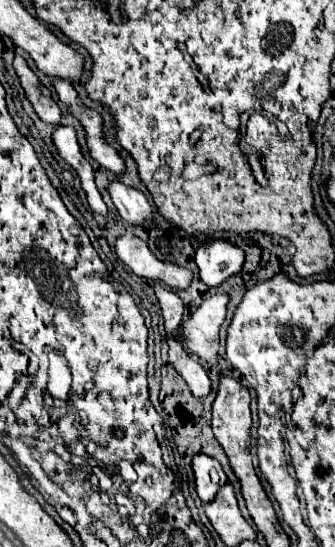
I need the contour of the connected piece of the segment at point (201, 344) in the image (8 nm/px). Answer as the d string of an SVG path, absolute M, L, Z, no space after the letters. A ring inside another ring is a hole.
M216 294L182 324L182 342L198 358L218 366L218 332L226 316L226 294Z

